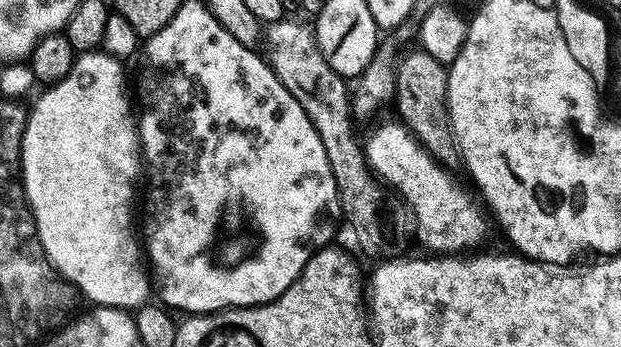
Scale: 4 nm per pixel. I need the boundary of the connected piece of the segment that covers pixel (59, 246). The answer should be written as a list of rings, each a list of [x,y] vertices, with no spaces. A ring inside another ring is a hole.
[[[104,51],[82,53],[74,60],[71,71],[65,78],[48,86],[44,90],[45,94],[34,103],[33,109],[31,105],[25,118],[25,134],[21,144],[21,184],[25,186],[25,198],[29,200],[29,209],[35,219],[37,228],[35,239],[43,247],[43,251],[54,269],[77,288],[78,294],[84,300],[86,297],[87,300],[93,301],[89,303],[94,306],[136,311],[150,300],[151,273],[147,268],[147,257],[143,252],[138,230],[137,233],[133,230],[133,184],[136,183],[137,176],[142,176],[143,158],[141,137],[137,134],[138,118],[135,116],[135,101],[131,96],[130,82],[129,85],[125,82],[125,69],[121,65],[124,65],[122,58],[113,57],[112,54]]]

